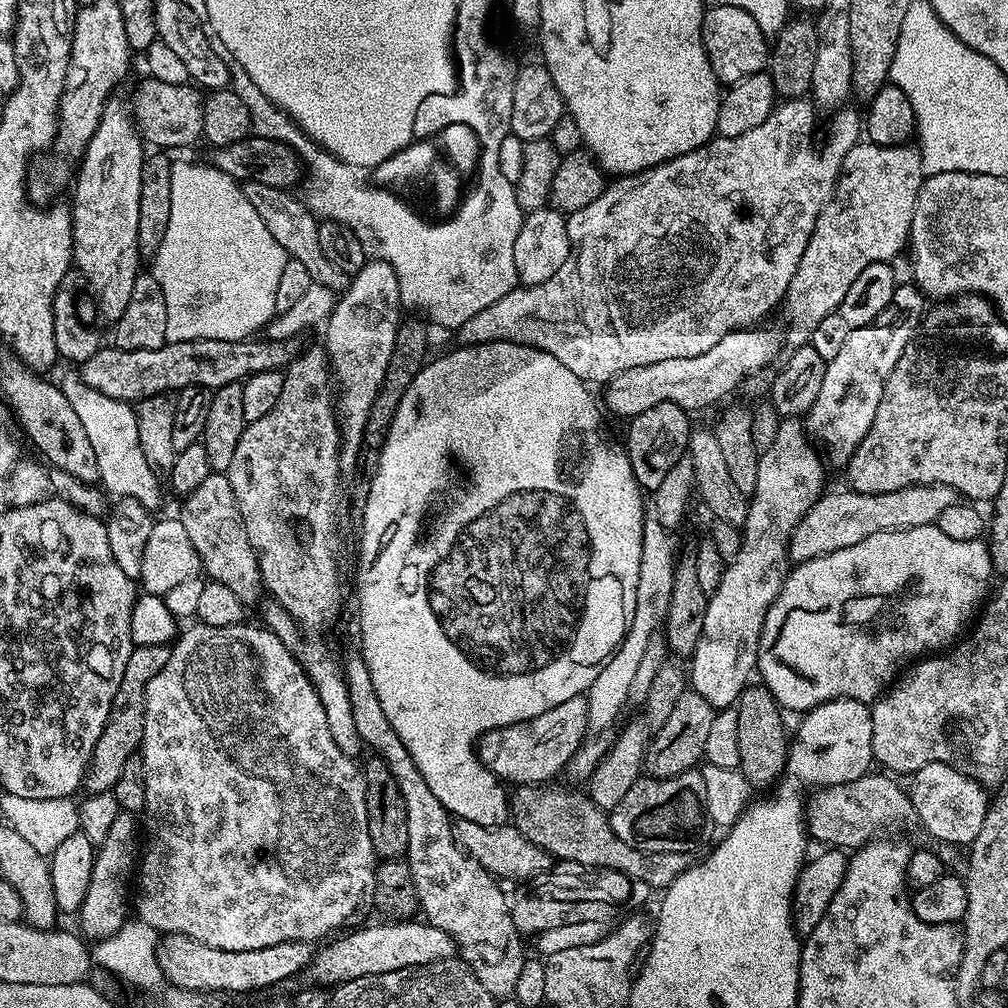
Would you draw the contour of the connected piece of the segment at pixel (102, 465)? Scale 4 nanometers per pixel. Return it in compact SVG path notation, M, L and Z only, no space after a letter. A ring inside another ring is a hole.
M68 371L72 372L59 377L58 383L66 402L74 406L86 430L86 438L90 438L90 446L94 446L94 458L98 458L99 481L103 489L113 497L136 500L149 512L155 511L162 500L162 492L158 484L159 477L146 462L146 454L142 454L142 446L138 442L135 407L127 400L115 400L106 398L106 394L98 394L98 390L84 384L79 371Z

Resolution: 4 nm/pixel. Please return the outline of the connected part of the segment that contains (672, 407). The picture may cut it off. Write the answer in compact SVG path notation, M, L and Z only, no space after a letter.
M658 402L658 406L650 406L650 410L642 410L642 414L631 417L626 439L628 461L632 473L641 489L653 490L661 485L666 474L674 464L686 455L688 440L694 429L693 422L688 421L689 413L674 402Z

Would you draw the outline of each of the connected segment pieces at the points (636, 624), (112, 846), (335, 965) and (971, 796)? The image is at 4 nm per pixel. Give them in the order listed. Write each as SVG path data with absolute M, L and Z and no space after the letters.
M653 506L644 509L644 537L642 538L642 558L638 562L638 594L634 606L634 618L628 627L628 633L620 647L611 658L598 670L598 678L588 687L588 731L602 734L619 716L624 704L629 703L630 682L638 671L638 662L650 642L650 638L661 631L670 606L670 590L674 590L674 574L678 559L678 548L672 545L670 530L662 526L657 511Z
M121 811L118 814L118 818L114 818L106 838L96 848L94 866L90 874L90 886L86 890L86 898L82 902L78 913L81 928L79 928L79 931L85 937L96 936L95 938L103 938L105 936L113 936L126 922L126 917L129 915L127 912L130 912L128 879L131 876L133 879L134 869L138 864L136 828L138 832L137 817L131 812Z
M416 918L382 923L384 924L372 924L369 928L360 928L349 936L341 935L336 938L341 940L333 939L328 942L333 944L325 943L323 945L325 948L321 952L319 949L313 955L312 963L306 969L307 975L312 975L317 985L335 986L354 978L386 974L390 970L426 966L430 962L439 960L450 960L457 955L456 943L450 938L450 934L446 934L446 930L438 930L438 926L421 922Z
M942 762L922 766L911 780L912 811L921 826L940 844L971 846L974 838L978 838L978 830L982 830L982 822L986 822L990 796L984 793L987 792L985 785Z

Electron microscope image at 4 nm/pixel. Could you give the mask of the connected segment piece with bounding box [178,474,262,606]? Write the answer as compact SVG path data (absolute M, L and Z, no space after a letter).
M227 475L207 476L202 486L198 486L188 496L183 497L181 504L184 505L178 512L178 519L182 522L182 526L186 526L190 542L194 542L194 550L198 554L203 571L205 573L208 571L207 579L226 586L246 606L252 606L252 603L255 605L256 595L262 592L260 567L254 546L250 546L250 538L242 522L240 507L236 505L234 490Z

